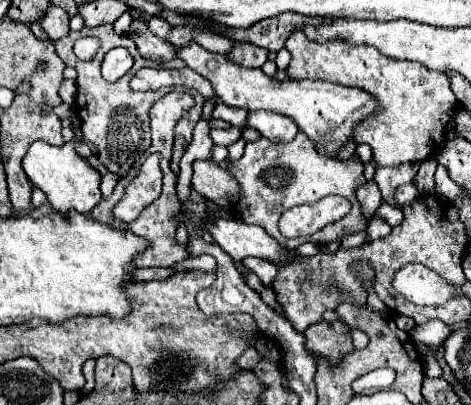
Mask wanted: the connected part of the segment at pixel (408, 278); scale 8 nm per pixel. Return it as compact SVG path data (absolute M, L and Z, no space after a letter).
M406 265L396 273L394 287L416 305L442 305L454 295L454 287L422 265Z

